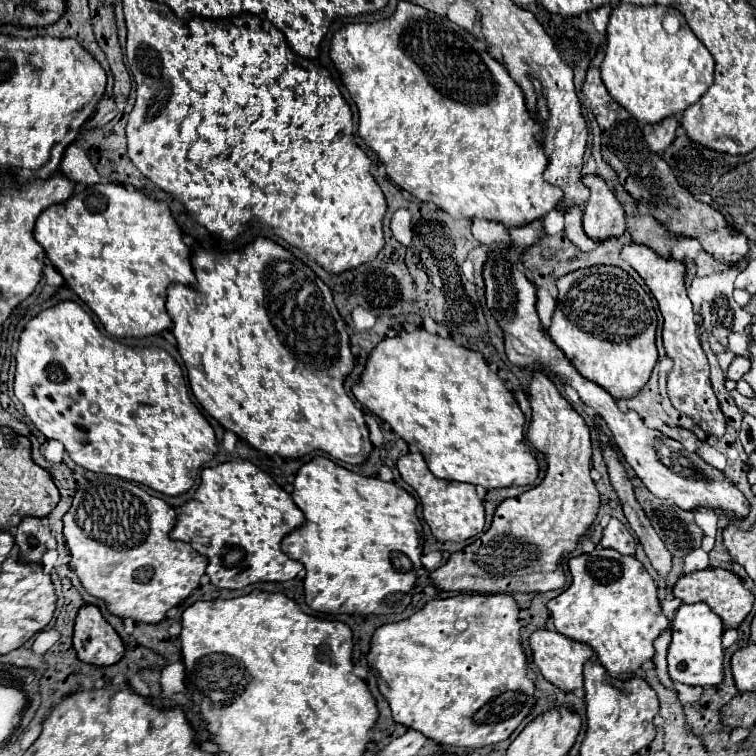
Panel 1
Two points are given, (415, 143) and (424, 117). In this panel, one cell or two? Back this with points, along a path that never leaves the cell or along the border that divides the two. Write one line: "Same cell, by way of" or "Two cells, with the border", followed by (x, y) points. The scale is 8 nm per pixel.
Same cell, by way of (414, 129)

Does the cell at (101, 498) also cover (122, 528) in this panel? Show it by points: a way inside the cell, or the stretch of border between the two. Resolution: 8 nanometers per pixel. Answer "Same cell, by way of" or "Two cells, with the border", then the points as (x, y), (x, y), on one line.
Same cell, by way of (119, 507)

